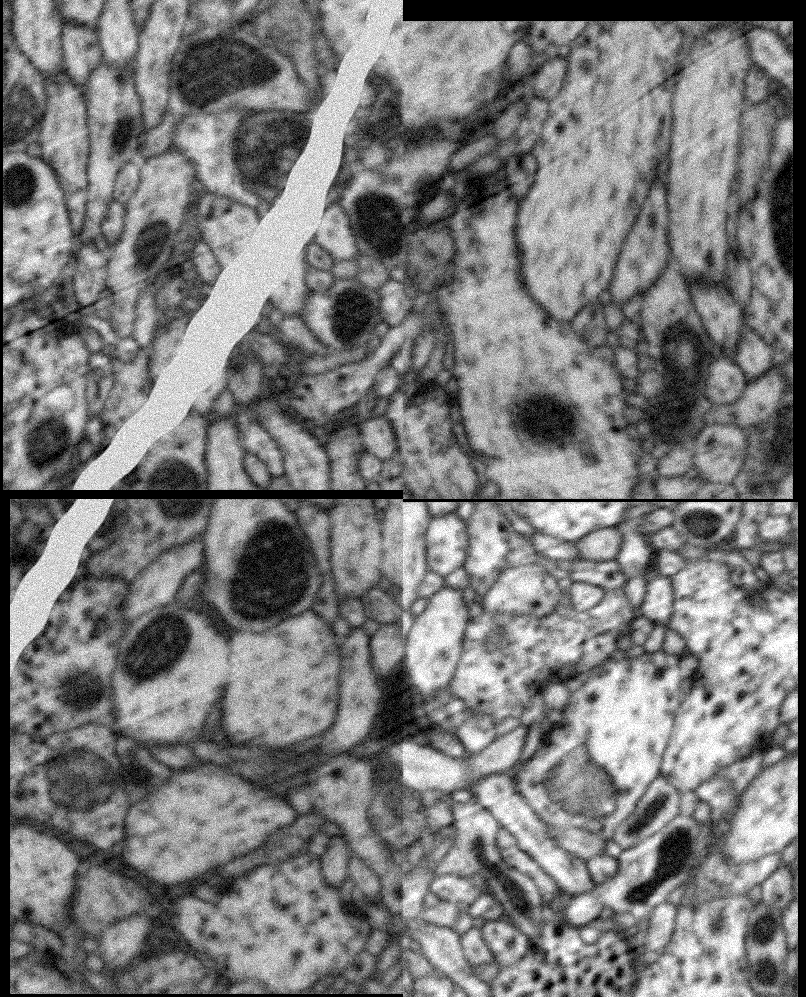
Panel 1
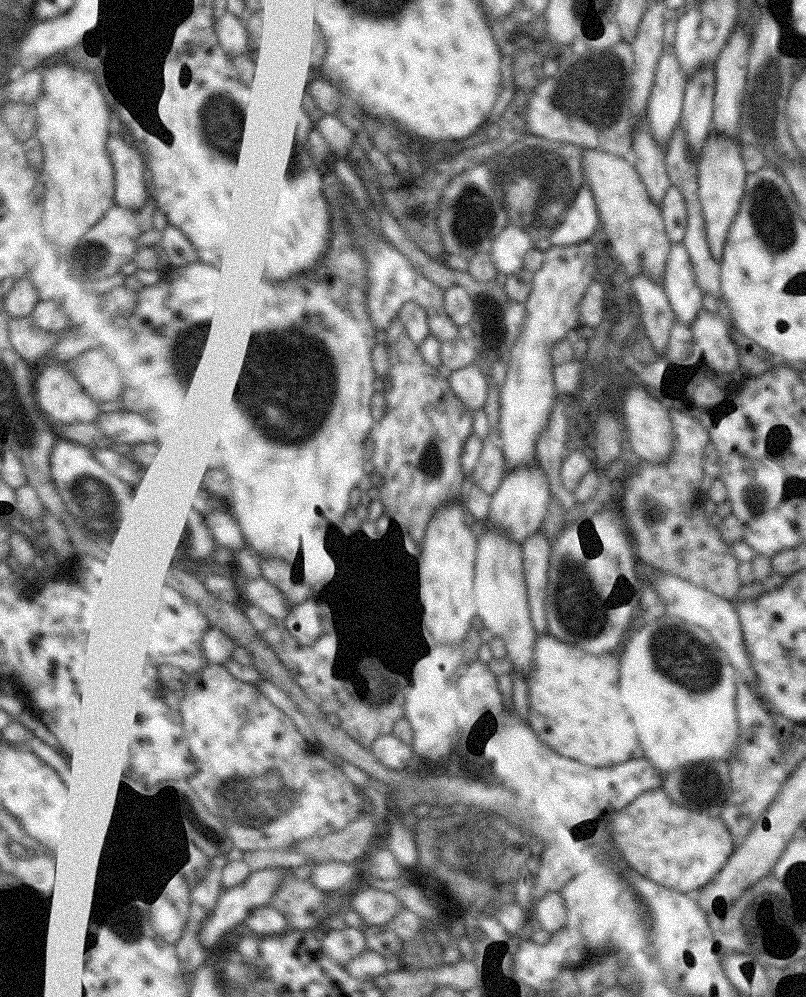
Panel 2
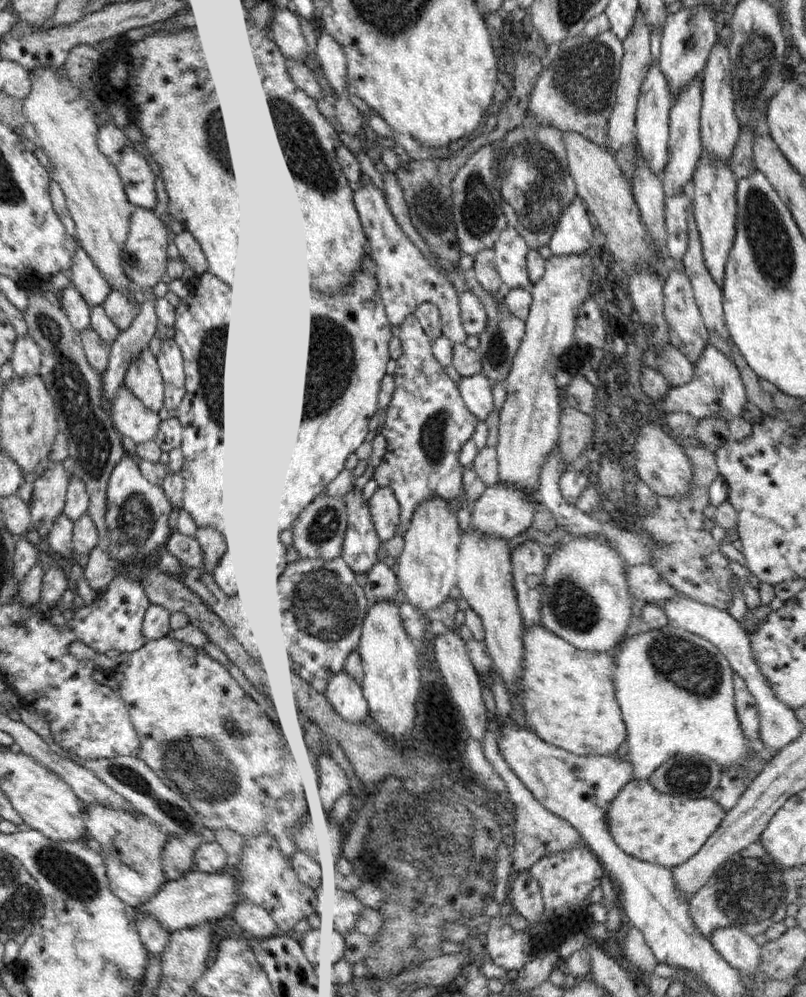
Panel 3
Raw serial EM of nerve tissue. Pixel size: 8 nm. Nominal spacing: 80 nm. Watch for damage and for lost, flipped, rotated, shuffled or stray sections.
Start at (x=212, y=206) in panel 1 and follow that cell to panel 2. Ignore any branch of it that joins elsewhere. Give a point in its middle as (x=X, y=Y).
(x=559, y=285)

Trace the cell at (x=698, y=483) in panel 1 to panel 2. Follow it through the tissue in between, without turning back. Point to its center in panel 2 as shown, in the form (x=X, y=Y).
(x=125, y=428)

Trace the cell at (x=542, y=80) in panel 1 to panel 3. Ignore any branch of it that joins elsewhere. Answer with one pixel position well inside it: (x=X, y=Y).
(x=285, y=32)

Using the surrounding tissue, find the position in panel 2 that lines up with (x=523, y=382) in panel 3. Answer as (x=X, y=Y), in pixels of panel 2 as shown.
(x=519, y=368)

